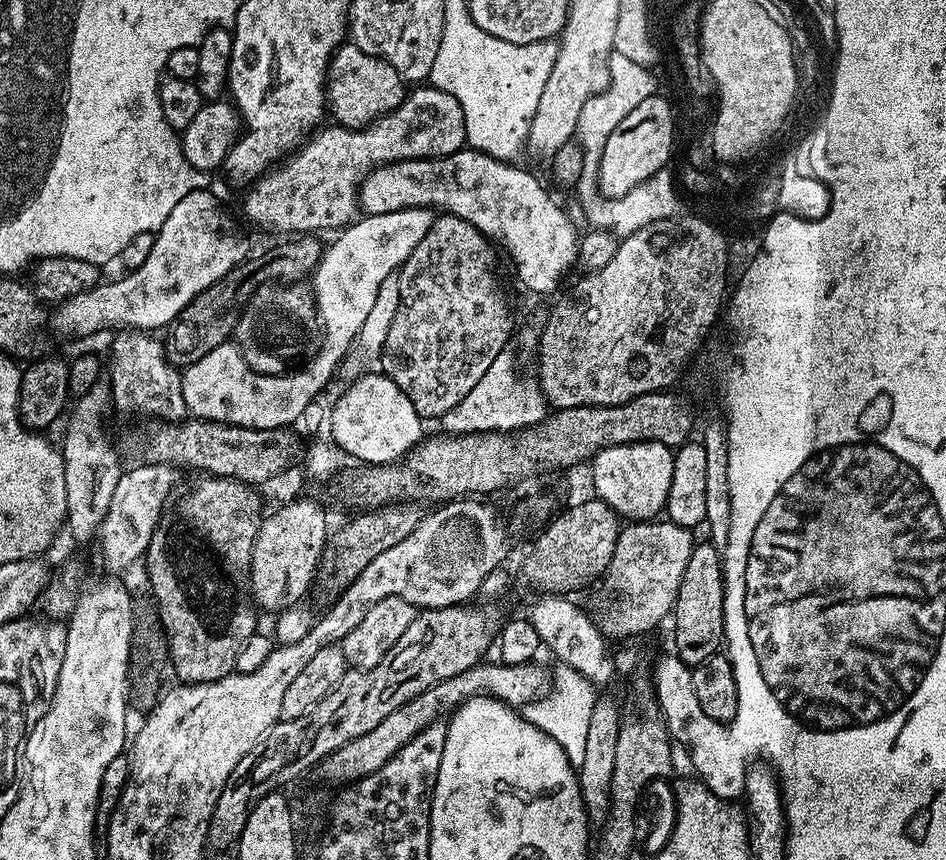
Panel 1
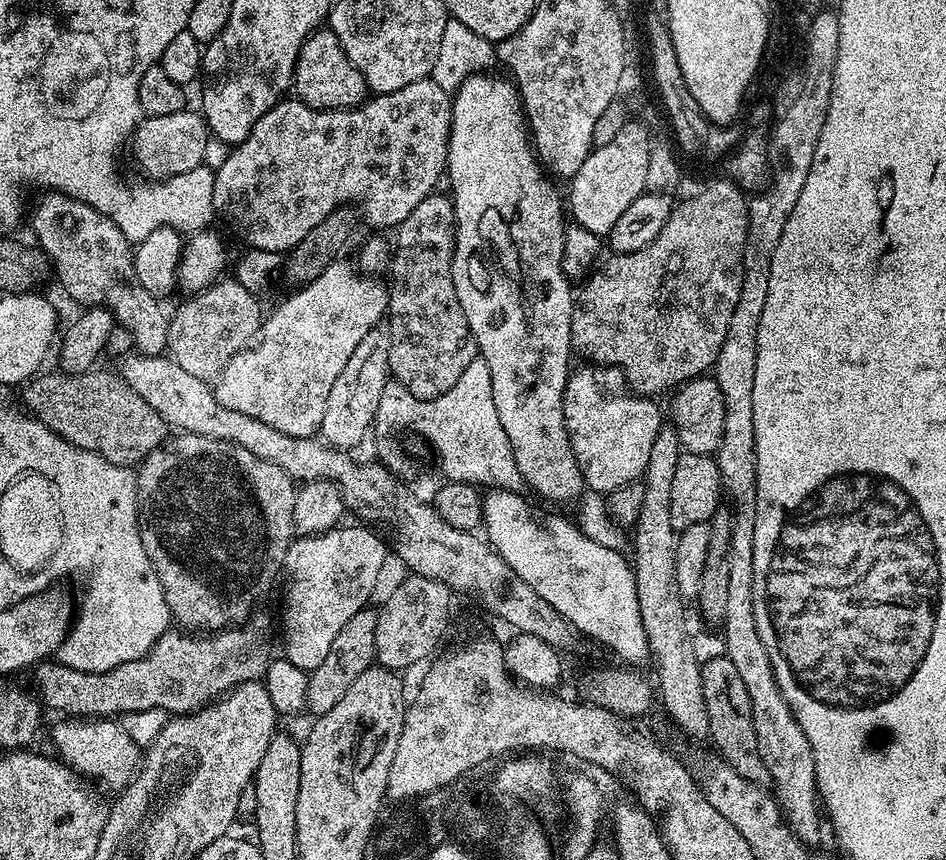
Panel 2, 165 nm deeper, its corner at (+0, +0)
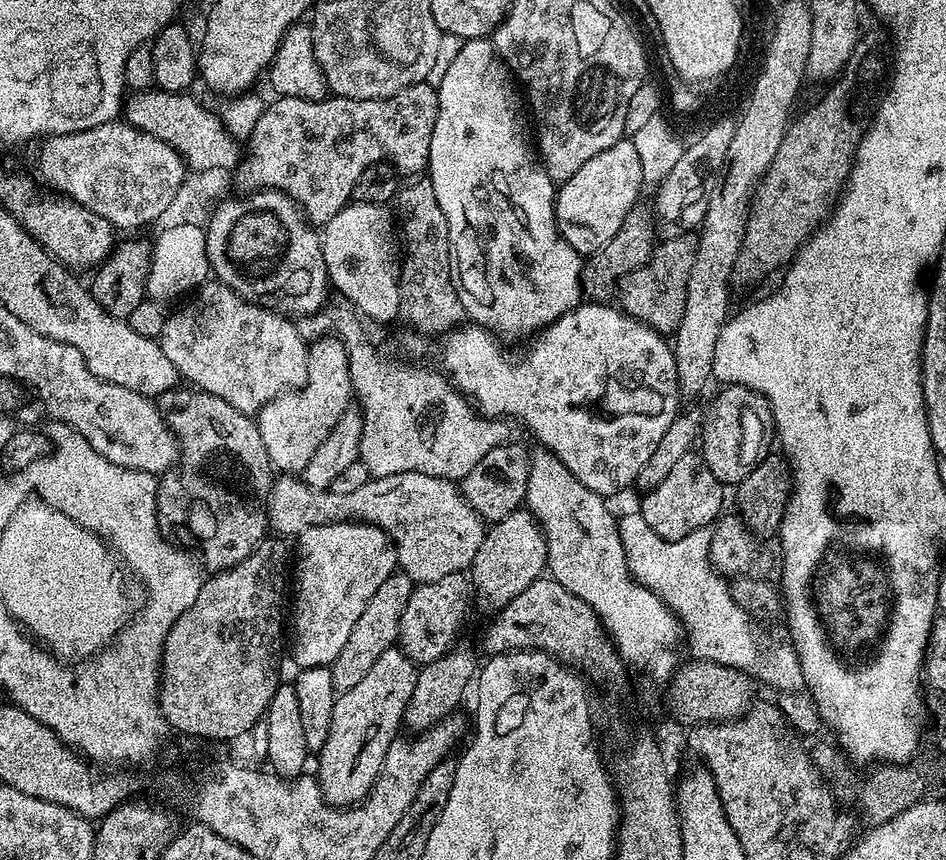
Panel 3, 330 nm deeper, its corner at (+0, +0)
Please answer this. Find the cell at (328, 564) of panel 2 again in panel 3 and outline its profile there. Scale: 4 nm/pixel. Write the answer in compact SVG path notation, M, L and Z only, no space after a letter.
M359 522L310 526L310 530L300 533L298 543L300 545L296 550L294 548L296 609L292 612L292 660L300 670L327 668L332 665L334 658L338 658L342 646L346 646L346 638L350 638L354 622L358 622L362 610L366 610L366 602L370 602L378 586L382 586L382 582L386 582L386 578L397 571L396 545L381 528Z

